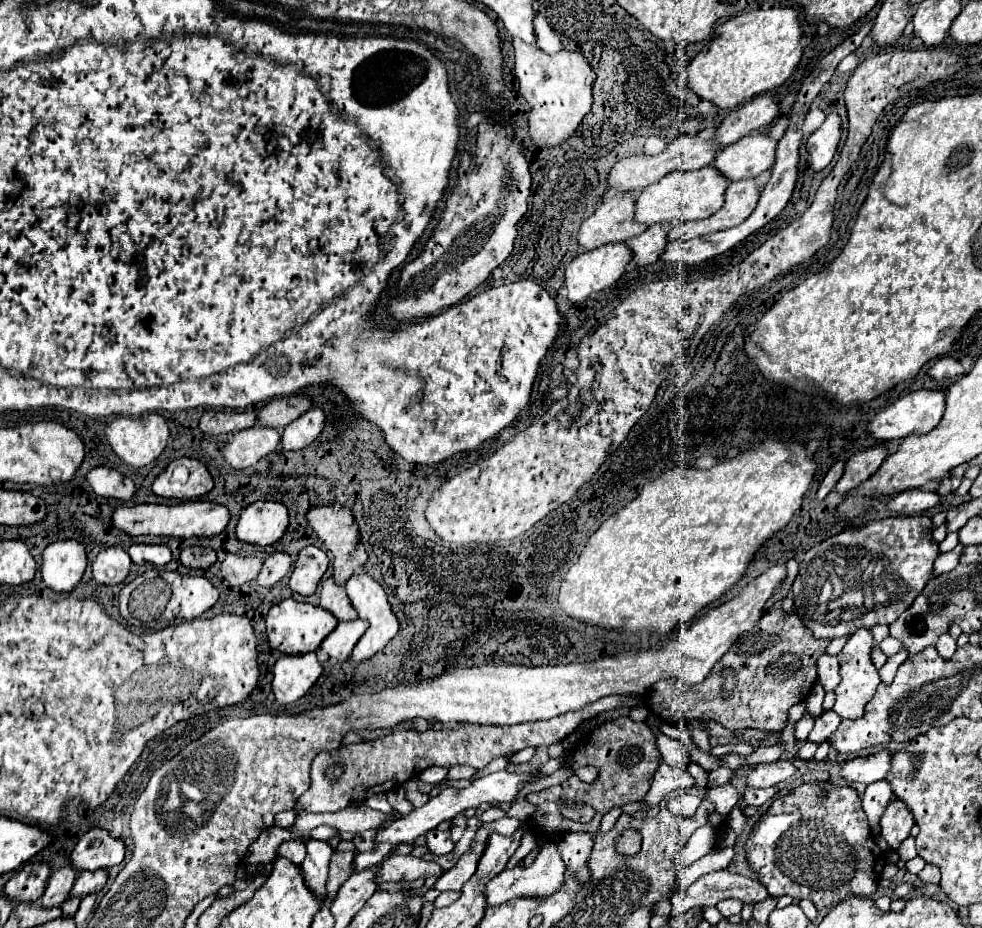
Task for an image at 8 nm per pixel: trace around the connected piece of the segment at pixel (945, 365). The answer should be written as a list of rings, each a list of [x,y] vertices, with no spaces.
[[[943,357],[943,359],[939,359],[931,369],[929,369],[929,375],[933,377],[933,379],[951,379],[951,377],[959,377],[959,375],[963,375],[965,373],[965,369],[963,369],[963,365],[957,361],[957,359],[953,359],[953,357]]]

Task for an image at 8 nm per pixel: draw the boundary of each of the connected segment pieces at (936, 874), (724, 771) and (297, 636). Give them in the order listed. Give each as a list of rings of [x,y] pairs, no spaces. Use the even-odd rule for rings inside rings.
[[[925,865],[923,871],[919,873],[919,879],[921,881],[927,881],[927,883],[939,883],[941,881],[941,871],[935,867],[935,865]]]
[[[721,766],[718,769],[709,773],[708,781],[709,785],[723,785],[730,781],[731,770],[725,766]]]
[[[283,599],[273,605],[267,613],[267,639],[271,649],[277,649],[287,655],[299,655],[307,651],[315,651],[323,637],[327,637],[337,627],[337,619],[325,611],[323,607],[311,603],[299,603],[295,599]]]

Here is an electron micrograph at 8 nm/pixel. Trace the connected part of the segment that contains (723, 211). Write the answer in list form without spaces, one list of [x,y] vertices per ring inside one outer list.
[[[753,179],[729,183],[727,191],[725,191],[725,203],[717,213],[713,213],[707,219],[687,221],[687,223],[675,225],[669,231],[667,241],[677,241],[677,239],[687,241],[687,239],[695,239],[695,237],[705,237],[709,233],[731,229],[731,227],[743,223],[751,215],[751,211],[755,209],[757,199],[759,199],[759,191],[761,189],[755,185]]]

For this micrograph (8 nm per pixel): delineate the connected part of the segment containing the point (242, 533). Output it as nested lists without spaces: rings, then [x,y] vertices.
[[[255,501],[247,505],[235,527],[235,535],[239,541],[257,543],[257,545],[271,545],[275,543],[287,529],[289,517],[287,507],[275,501]]]

